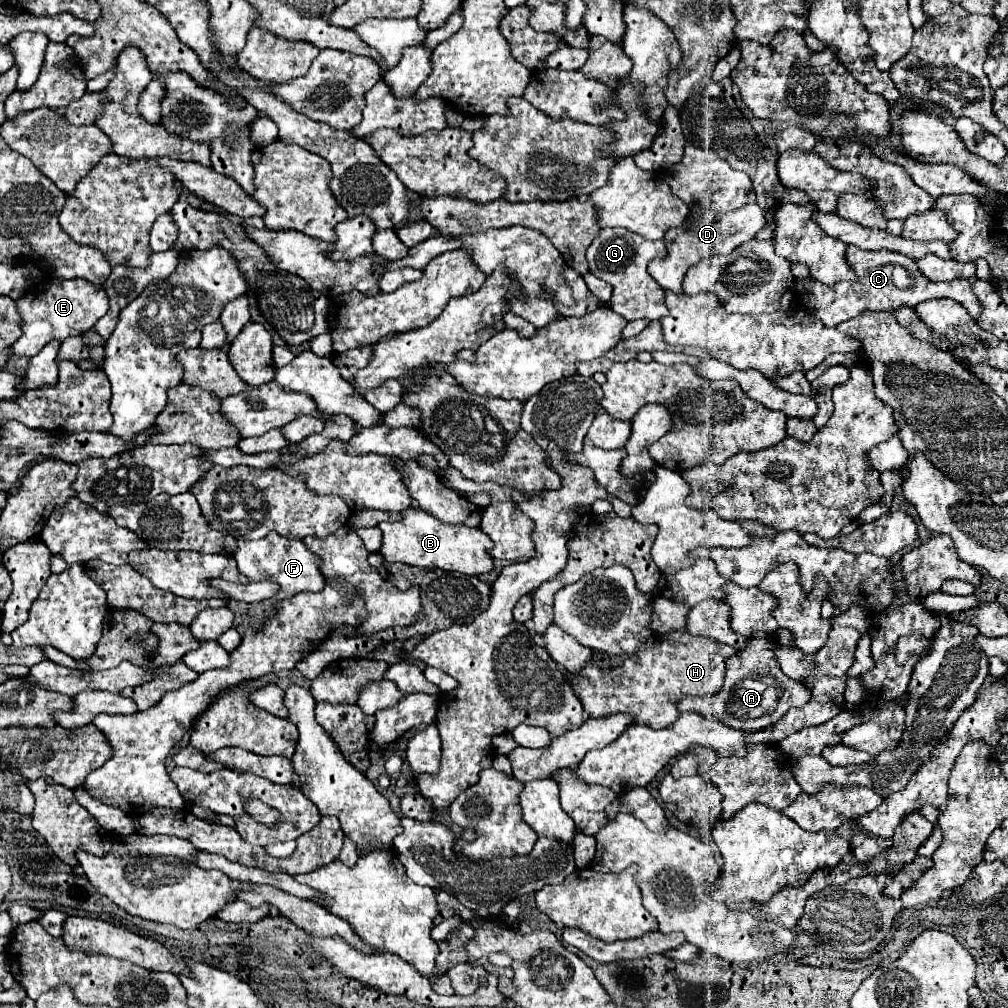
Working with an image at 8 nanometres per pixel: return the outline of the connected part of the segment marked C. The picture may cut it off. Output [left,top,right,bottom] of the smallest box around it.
[797,245,979,327]

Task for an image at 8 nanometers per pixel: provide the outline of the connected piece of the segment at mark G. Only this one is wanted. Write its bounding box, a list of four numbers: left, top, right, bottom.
[587,229,669,321]

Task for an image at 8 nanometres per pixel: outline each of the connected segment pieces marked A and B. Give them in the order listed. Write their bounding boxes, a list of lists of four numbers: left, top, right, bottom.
[[679,637,811,731],[379,507,493,575]]

